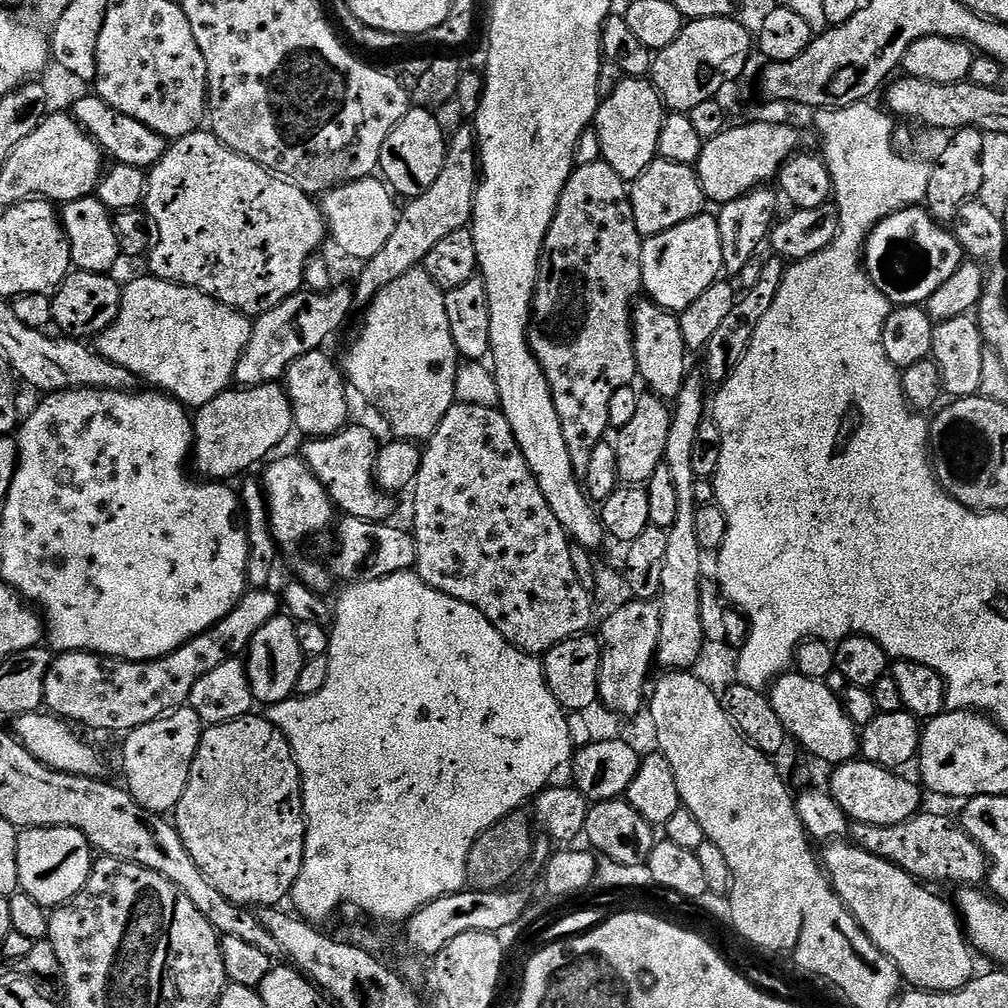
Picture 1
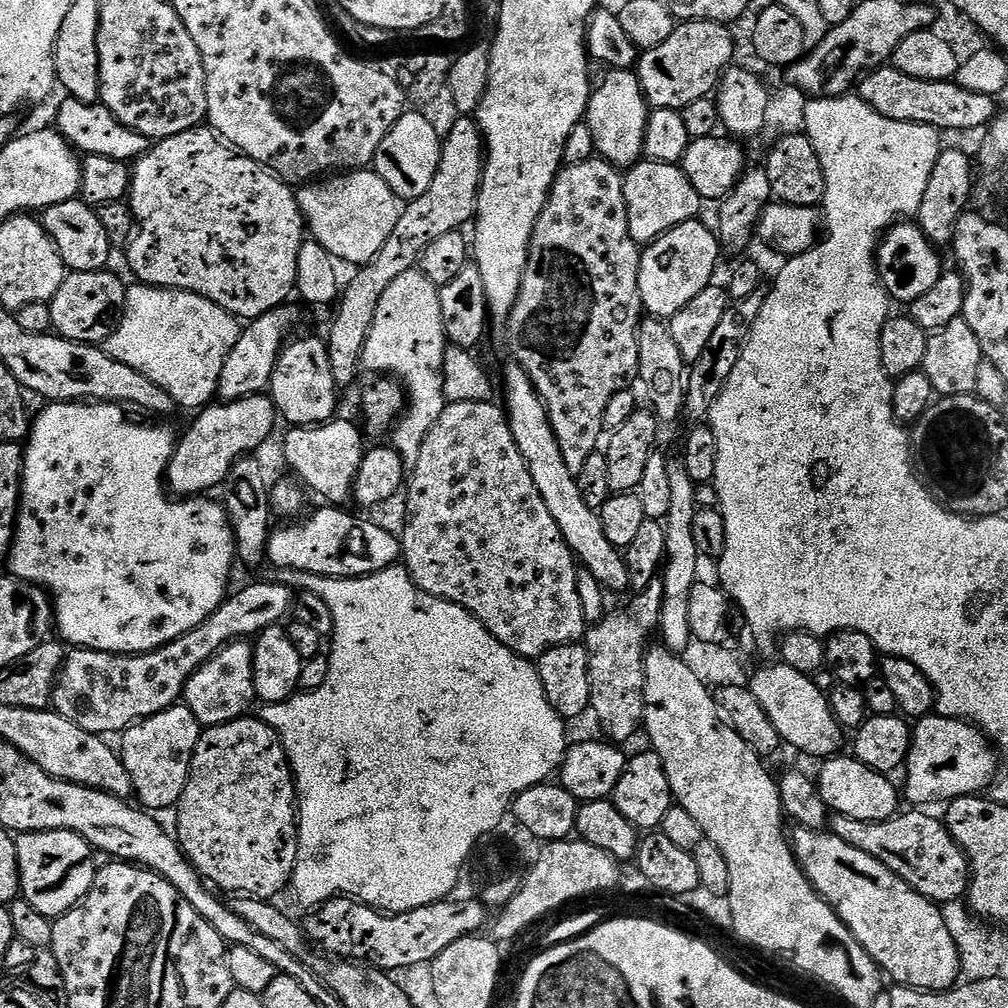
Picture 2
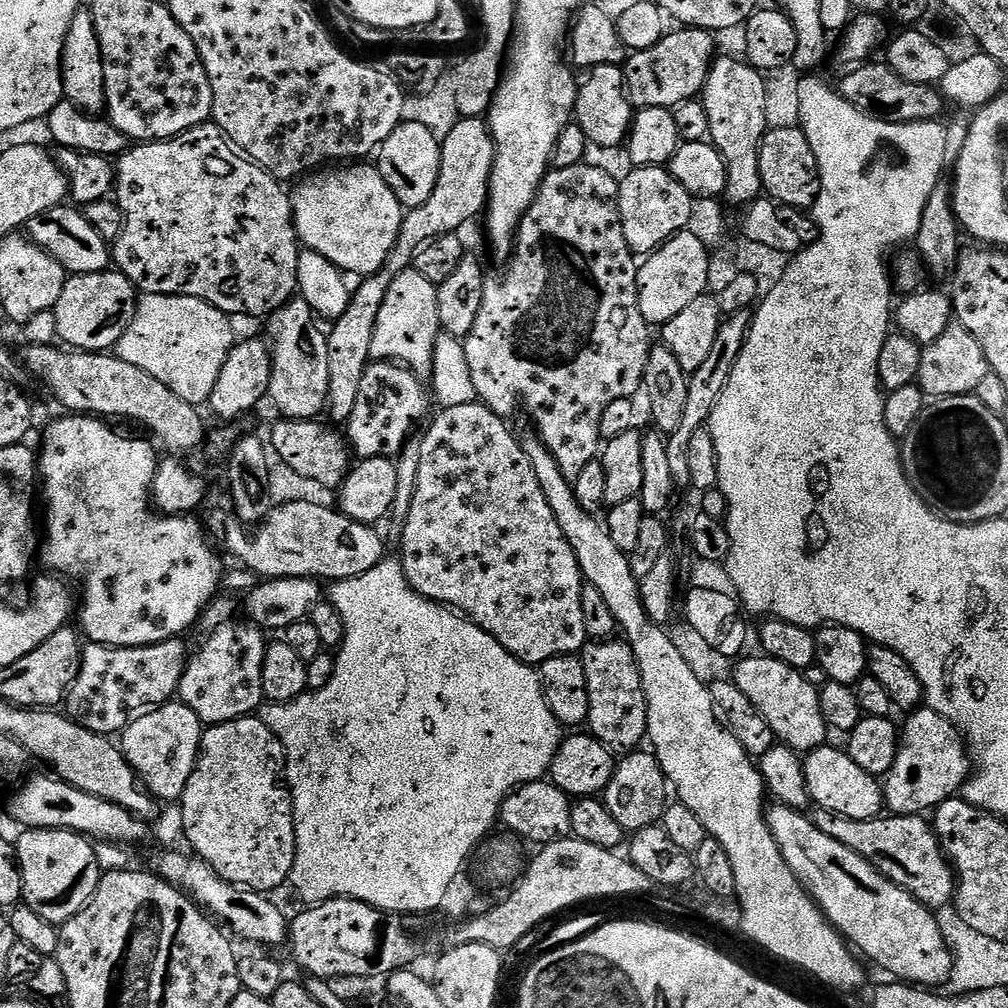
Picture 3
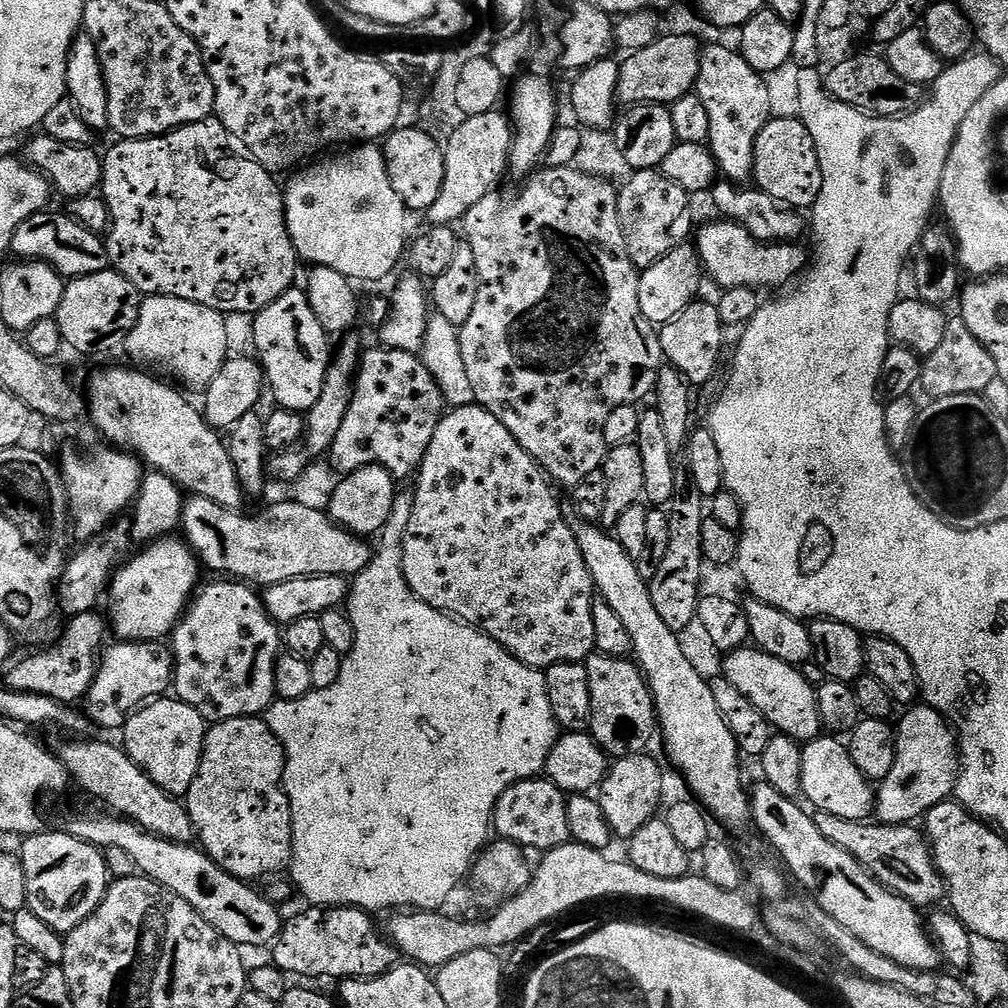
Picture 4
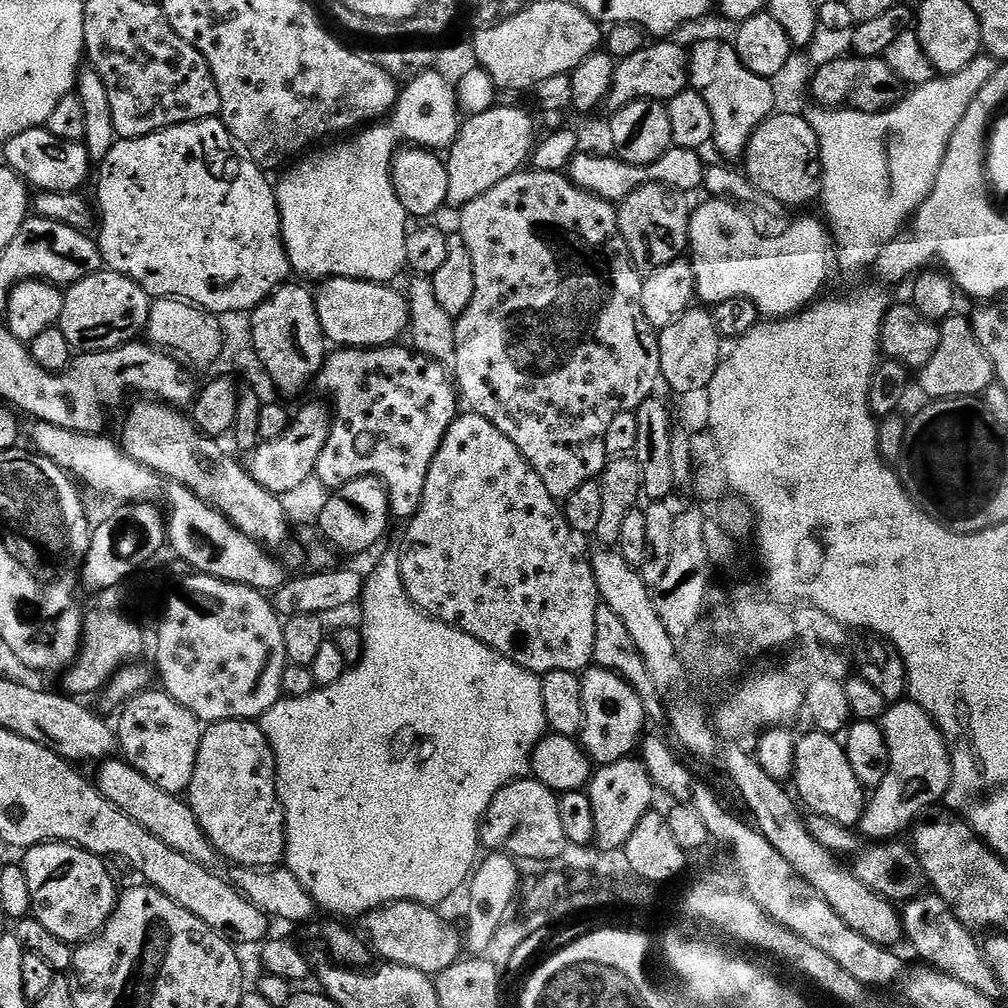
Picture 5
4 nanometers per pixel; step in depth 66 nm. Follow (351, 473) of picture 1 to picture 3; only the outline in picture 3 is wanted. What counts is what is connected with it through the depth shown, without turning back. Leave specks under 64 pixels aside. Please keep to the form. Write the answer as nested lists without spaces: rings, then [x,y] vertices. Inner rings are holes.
[[[280,418],[277,421],[277,424],[272,428],[270,446],[276,449],[283,462],[291,469],[296,470],[303,478],[312,478],[333,490],[339,489],[348,477],[350,465],[354,460],[345,433],[327,423],[325,423],[326,425],[320,424],[319,419],[290,420]]]

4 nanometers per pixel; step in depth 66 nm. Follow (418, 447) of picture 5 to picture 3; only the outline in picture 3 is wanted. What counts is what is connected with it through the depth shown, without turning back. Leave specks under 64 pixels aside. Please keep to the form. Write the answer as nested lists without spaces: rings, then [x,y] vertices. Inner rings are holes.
[[[391,360],[369,363],[366,374],[362,374],[362,386],[358,389],[358,402],[354,402],[354,414],[350,414],[346,425],[346,439],[351,451],[360,460],[366,458],[399,457],[404,445],[413,439],[420,419],[428,412],[430,392],[424,389],[425,381],[411,368]]]

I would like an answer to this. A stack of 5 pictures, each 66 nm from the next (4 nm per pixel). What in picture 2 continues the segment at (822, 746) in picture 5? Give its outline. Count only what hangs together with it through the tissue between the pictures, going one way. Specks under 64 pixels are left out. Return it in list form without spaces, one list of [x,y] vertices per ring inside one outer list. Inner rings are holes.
[[[837,754],[821,764],[824,765],[820,768],[820,776],[818,775],[818,791],[825,806],[835,815],[845,816],[847,820],[889,820],[891,816],[897,815],[902,796],[897,785],[895,788],[885,773],[870,770],[870,766],[848,754]]]

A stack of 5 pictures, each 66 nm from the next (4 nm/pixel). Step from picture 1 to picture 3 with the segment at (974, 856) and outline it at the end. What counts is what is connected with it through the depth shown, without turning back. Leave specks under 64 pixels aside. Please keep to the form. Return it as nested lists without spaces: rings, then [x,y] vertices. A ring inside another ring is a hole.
[[[817,811],[814,823],[830,838],[842,842],[866,858],[886,878],[890,878],[927,908],[937,910],[951,905],[956,898],[956,869],[948,859],[935,827],[923,815],[897,816],[881,814],[874,820],[846,818],[846,814]]]

